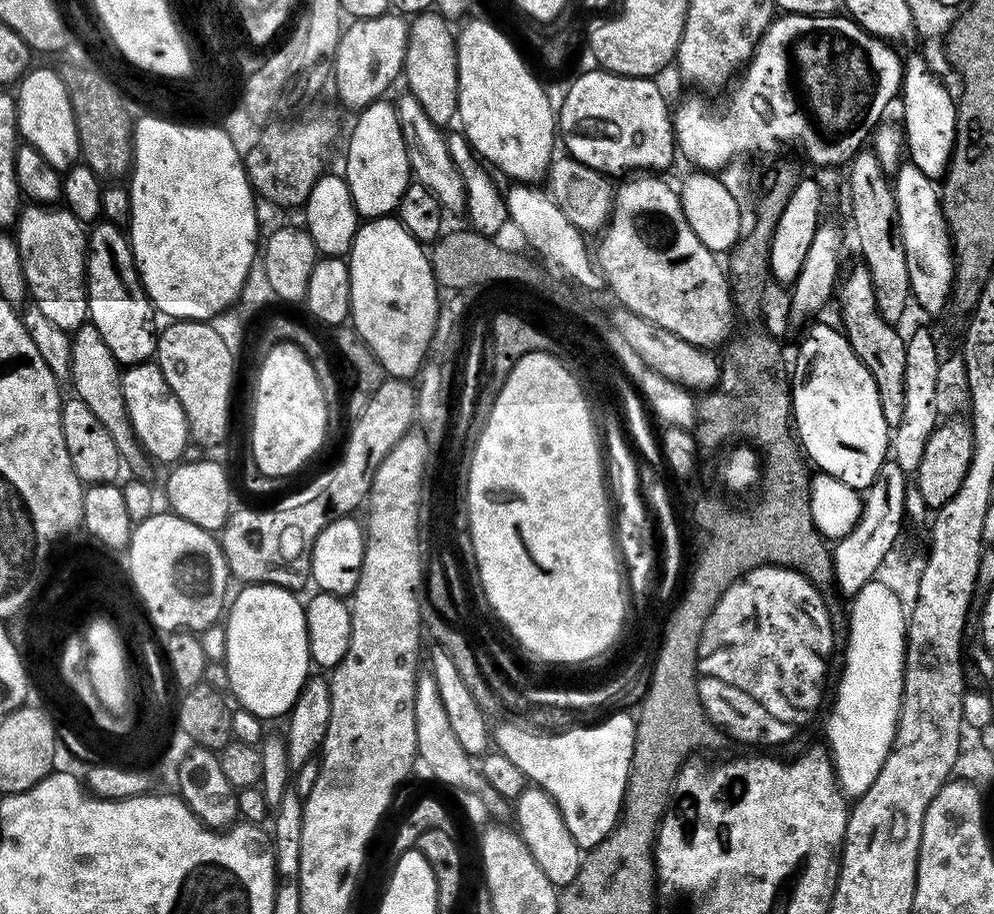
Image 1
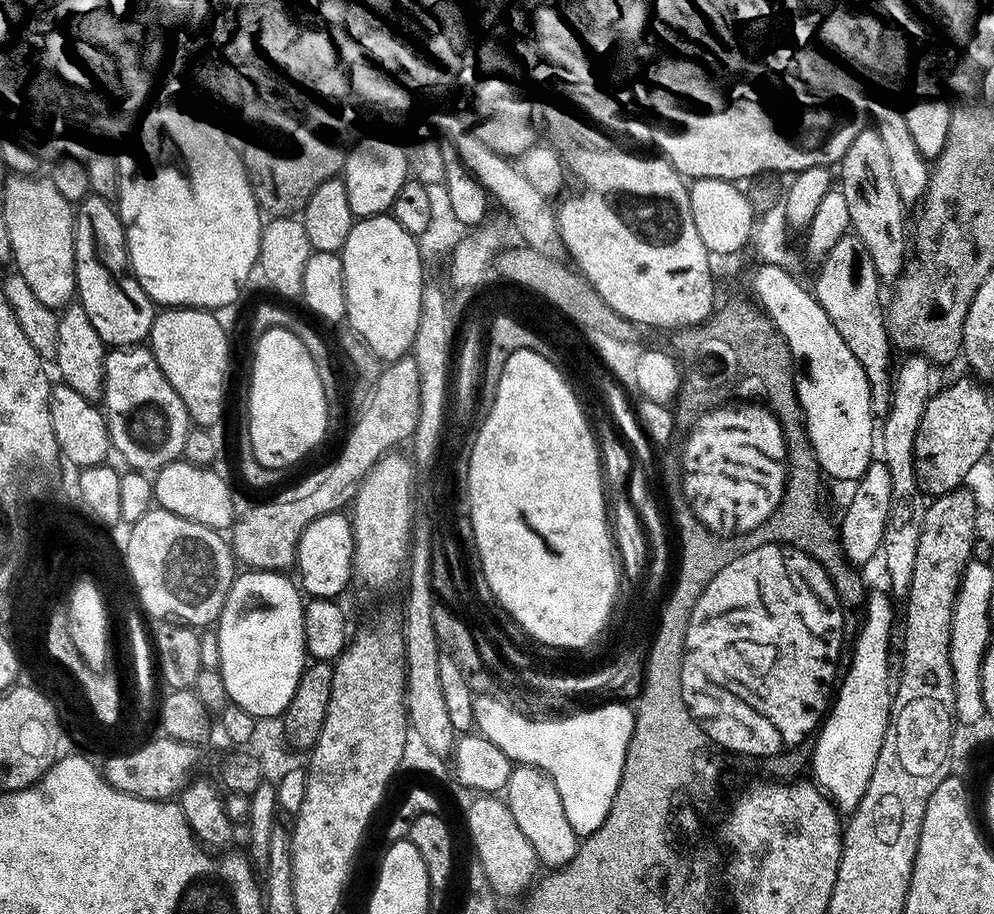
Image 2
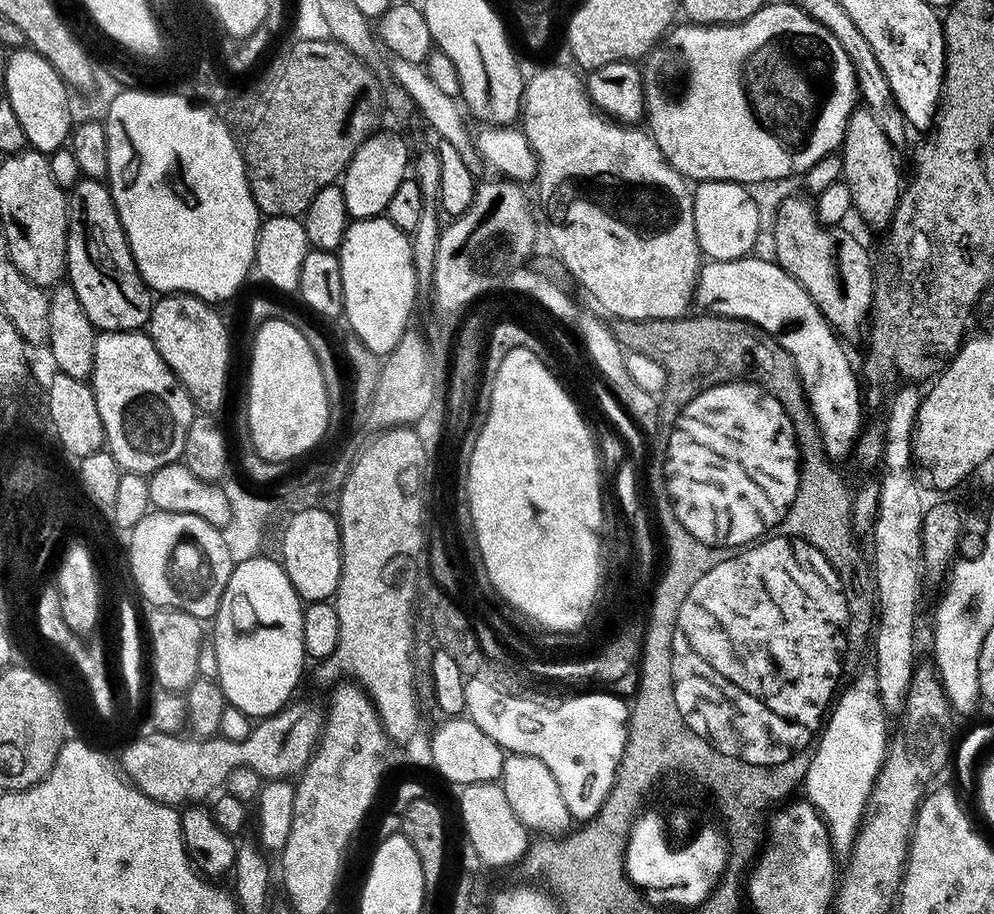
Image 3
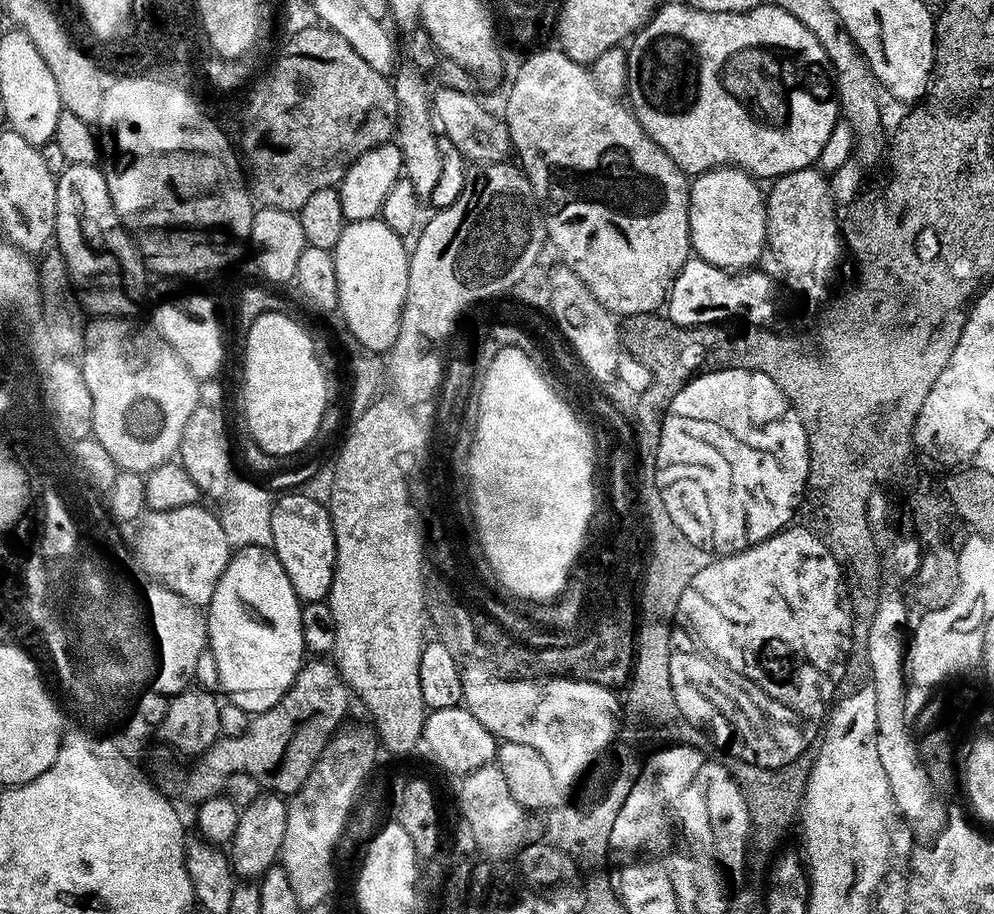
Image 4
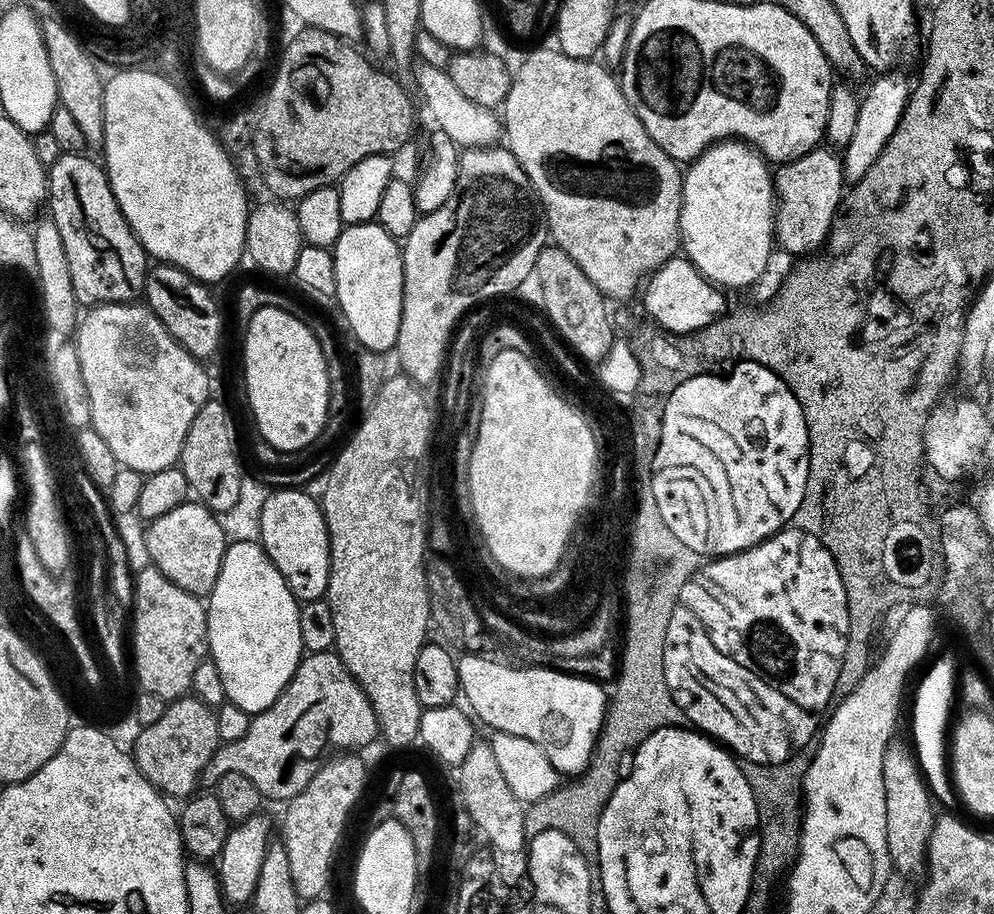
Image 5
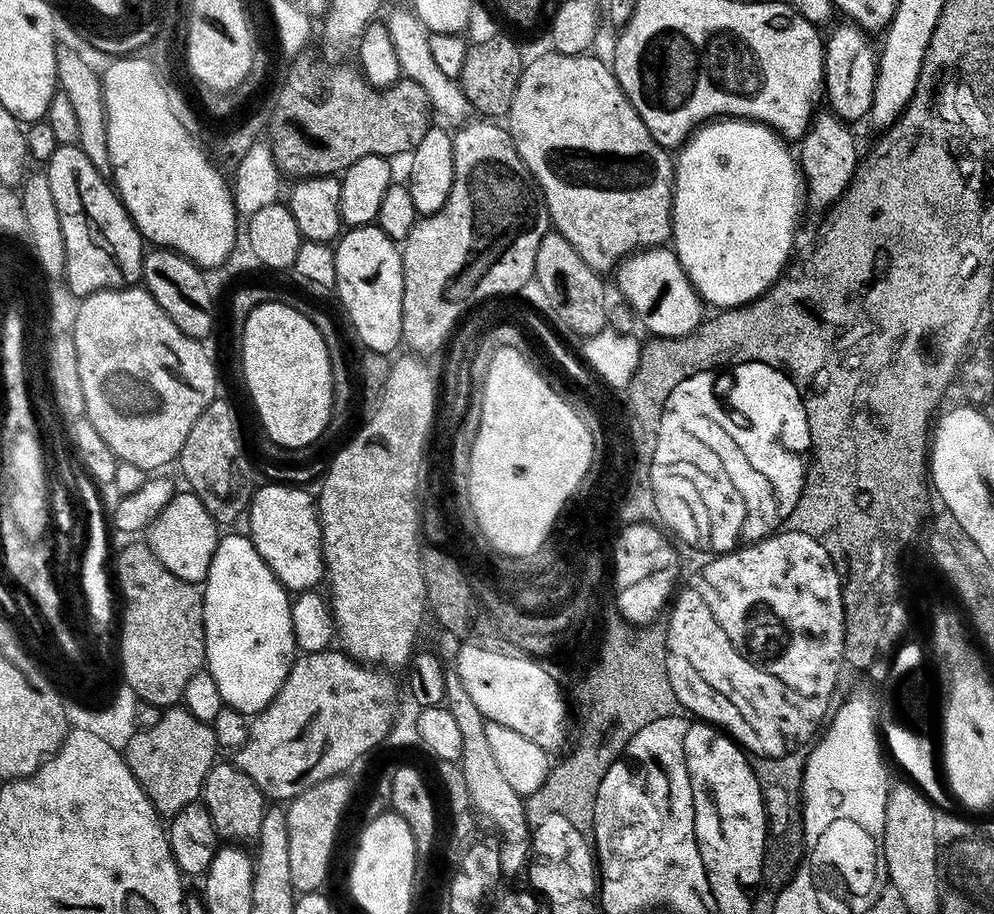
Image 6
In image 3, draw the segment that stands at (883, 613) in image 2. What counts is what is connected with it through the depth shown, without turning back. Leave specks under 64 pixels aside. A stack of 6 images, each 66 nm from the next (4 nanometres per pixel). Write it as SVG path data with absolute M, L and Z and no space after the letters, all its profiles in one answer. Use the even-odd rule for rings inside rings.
M875 675L858 677L843 692L844 689L839 693L831 709L833 712L827 717L818 737L816 753L804 778L802 792L808 803L820 811L820 817L828 827L828 838L833 849L837 853L848 854L870 807L872 788L884 765L890 735L884 725L886 713L880 705Z

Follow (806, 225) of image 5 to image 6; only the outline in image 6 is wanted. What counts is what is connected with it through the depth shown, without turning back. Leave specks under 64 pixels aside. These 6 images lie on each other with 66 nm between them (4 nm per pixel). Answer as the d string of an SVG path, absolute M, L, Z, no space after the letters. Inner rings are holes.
M820 110L813 115L808 131L804 133L803 140L799 141L798 167L802 173L803 187L806 189L806 204L809 204L812 208L824 210L835 204L840 199L840 195L848 189L848 183L852 181L852 176L856 173L858 167L858 156L856 160L856 136L848 128L851 127L841 120L835 112Z

